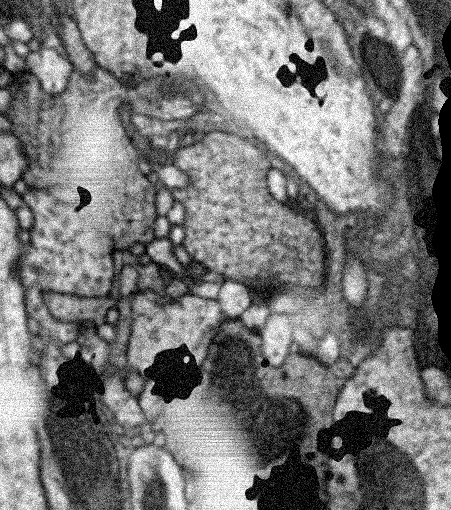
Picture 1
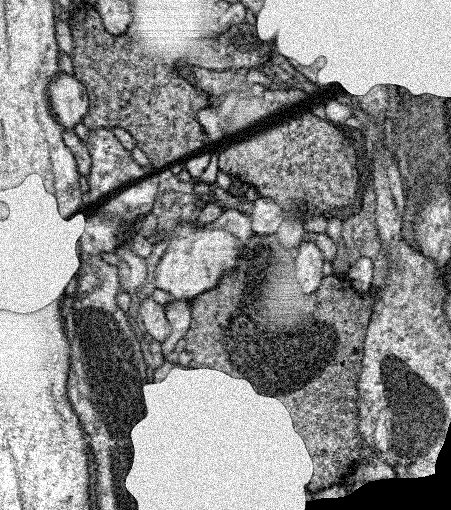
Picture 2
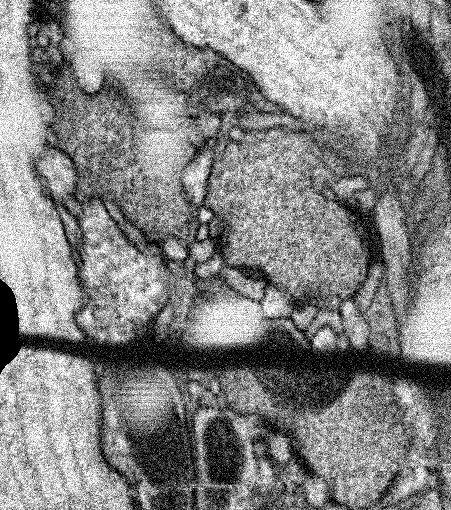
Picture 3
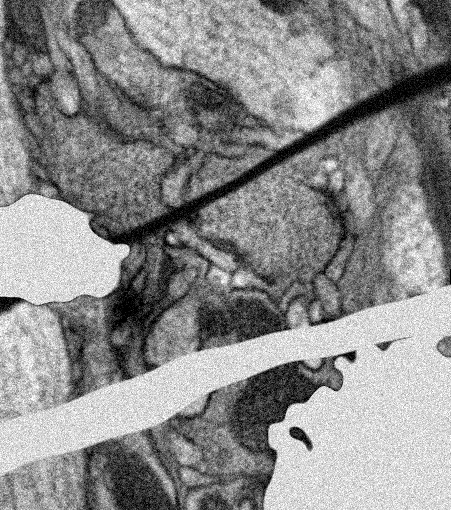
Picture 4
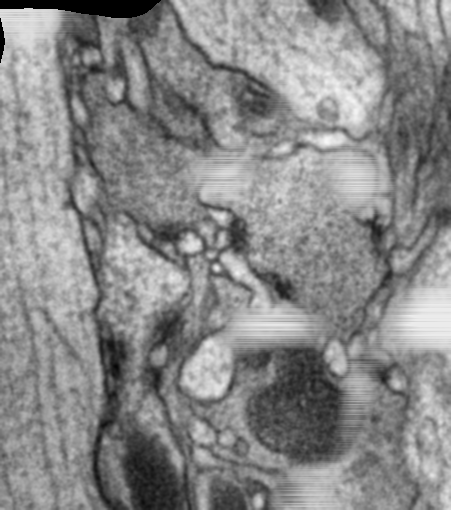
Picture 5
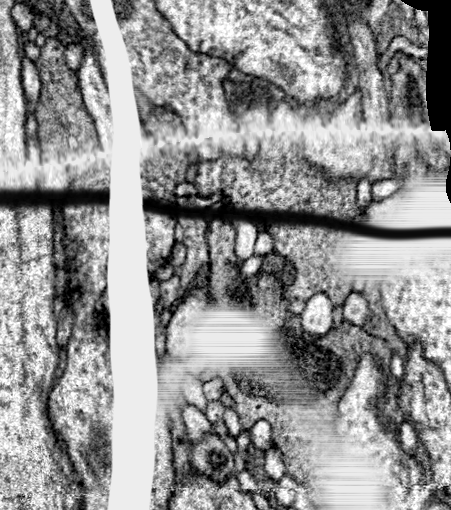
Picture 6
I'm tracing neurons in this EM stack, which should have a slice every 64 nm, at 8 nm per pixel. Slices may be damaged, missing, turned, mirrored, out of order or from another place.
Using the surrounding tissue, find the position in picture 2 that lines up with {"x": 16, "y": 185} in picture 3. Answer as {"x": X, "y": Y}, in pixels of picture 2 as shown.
{"x": 31, "y": 111}

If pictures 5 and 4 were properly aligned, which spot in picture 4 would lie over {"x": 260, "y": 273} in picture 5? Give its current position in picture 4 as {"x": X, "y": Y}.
{"x": 216, "y": 243}

